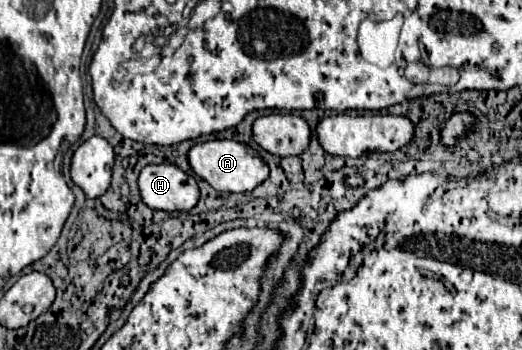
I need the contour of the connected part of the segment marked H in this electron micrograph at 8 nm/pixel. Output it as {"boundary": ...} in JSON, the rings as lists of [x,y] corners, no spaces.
{"boundary":[[[170,163],[146,165],[138,177],[138,189],[150,209],[162,211],[188,211],[200,197],[196,179]]]}

